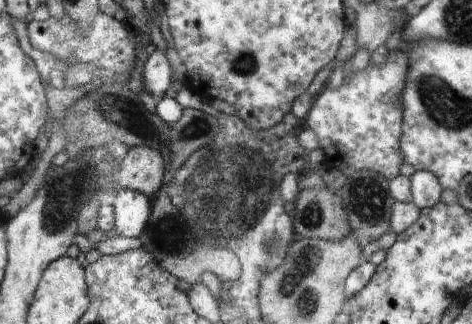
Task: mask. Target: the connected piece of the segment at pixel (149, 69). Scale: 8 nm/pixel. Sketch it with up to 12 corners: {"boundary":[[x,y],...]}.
{"boundary":[[155,50],[144,64],[147,92],[161,98],[174,78],[167,52]]}

